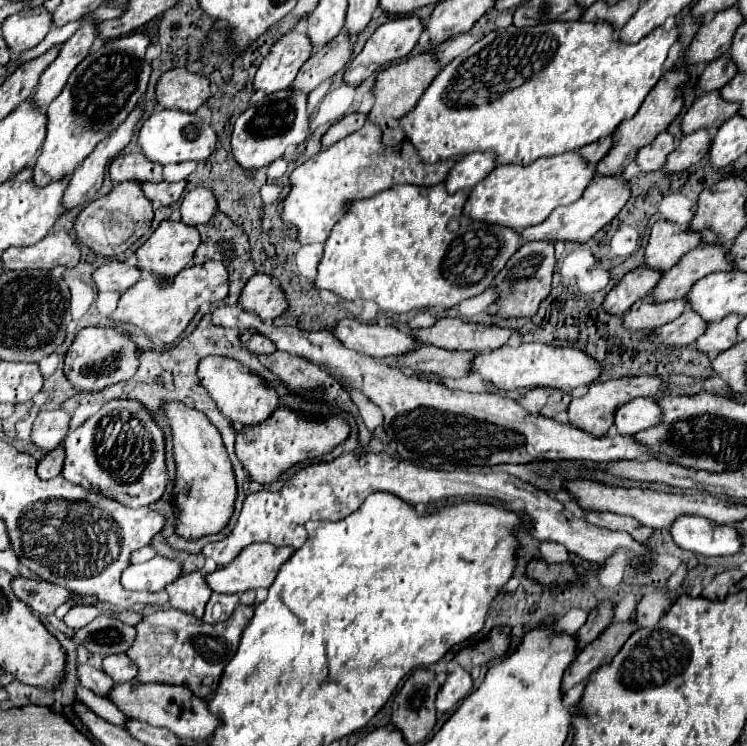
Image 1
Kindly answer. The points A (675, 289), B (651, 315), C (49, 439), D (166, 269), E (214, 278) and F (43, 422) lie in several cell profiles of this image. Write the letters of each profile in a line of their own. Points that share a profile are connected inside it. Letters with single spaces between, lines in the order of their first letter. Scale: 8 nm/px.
A
B
C F
D
E

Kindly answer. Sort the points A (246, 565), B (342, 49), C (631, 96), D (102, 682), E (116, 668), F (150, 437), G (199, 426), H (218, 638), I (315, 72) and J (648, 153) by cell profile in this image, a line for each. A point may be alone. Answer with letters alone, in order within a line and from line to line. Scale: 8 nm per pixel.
A
B I
C
D
E
F
G
H
J

